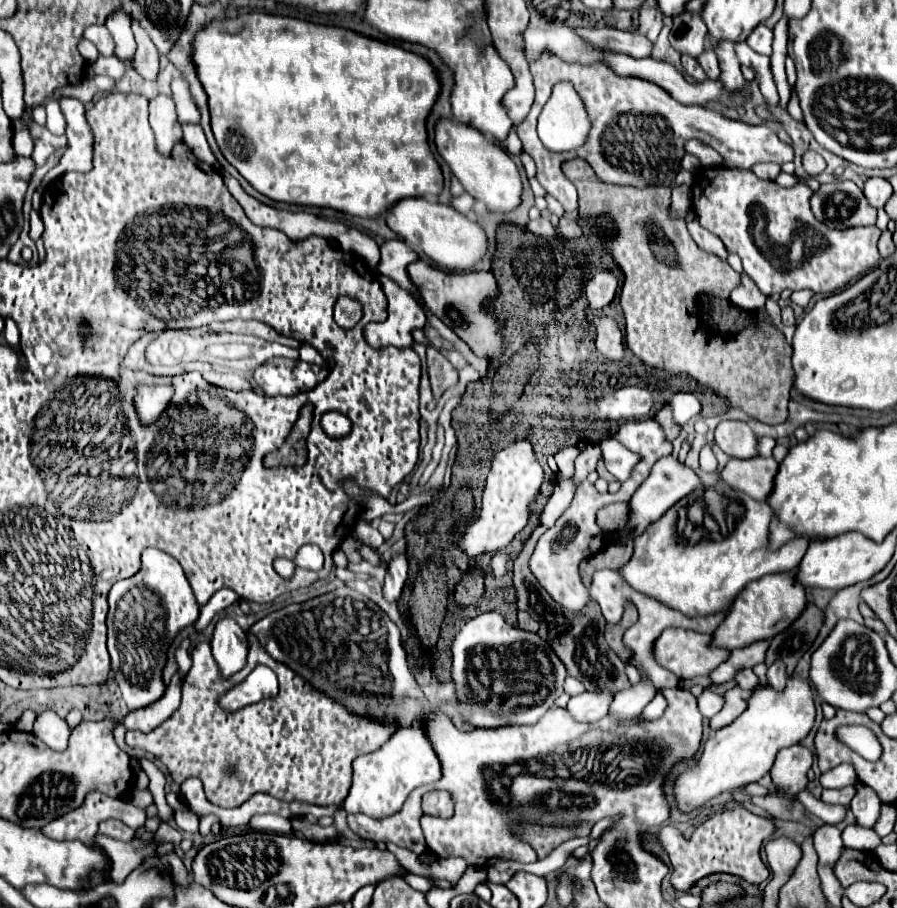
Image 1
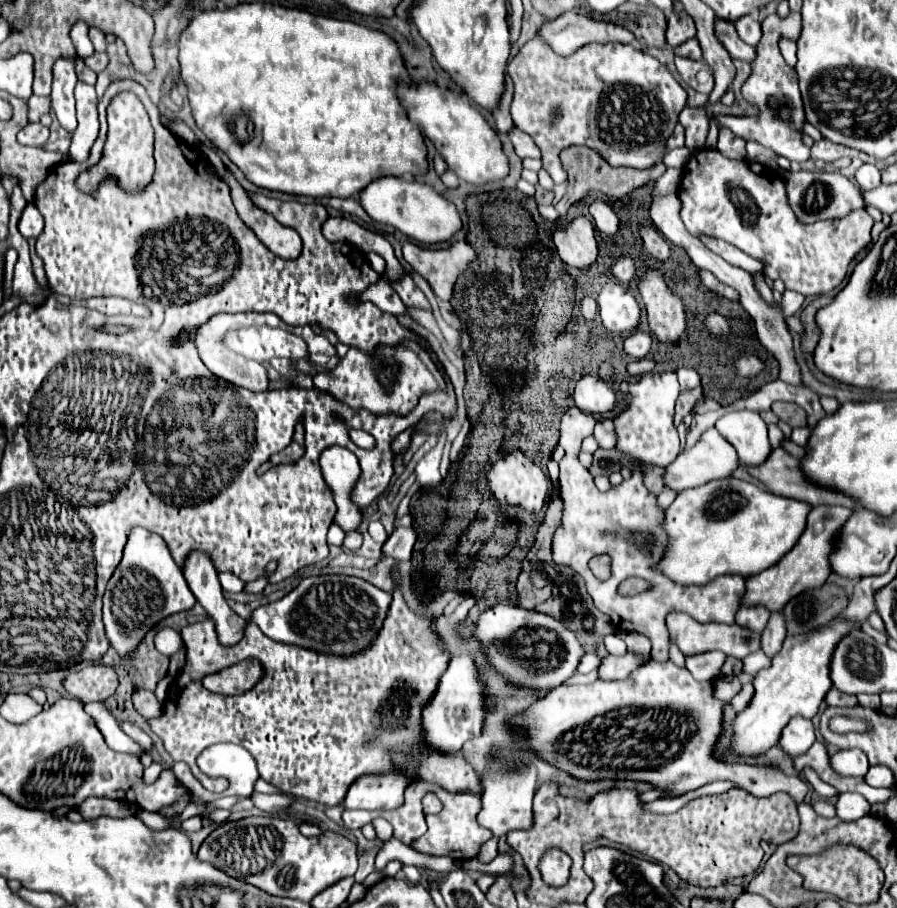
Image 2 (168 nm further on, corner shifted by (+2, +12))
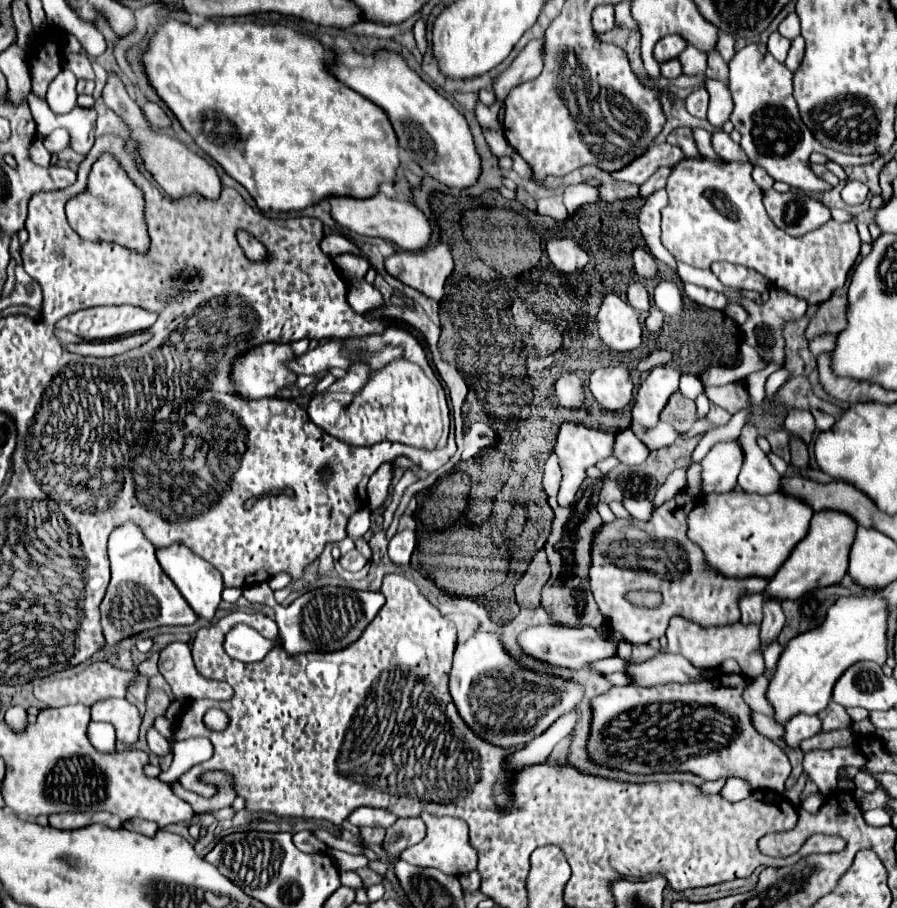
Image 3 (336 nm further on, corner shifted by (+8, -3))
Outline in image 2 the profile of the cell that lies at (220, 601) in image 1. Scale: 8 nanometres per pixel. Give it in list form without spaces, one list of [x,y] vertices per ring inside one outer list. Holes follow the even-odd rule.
[[[219,573],[219,581],[221,581],[223,591],[229,591],[229,593],[239,593],[245,587],[245,581],[235,577],[233,573]]]

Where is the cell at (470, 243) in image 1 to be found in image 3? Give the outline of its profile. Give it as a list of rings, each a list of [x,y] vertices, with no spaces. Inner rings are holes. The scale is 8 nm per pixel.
[[[377,192],[371,198],[357,200],[357,198],[329,198],[331,216],[351,232],[371,236],[371,238],[385,238],[397,244],[401,250],[421,250],[431,242],[433,226],[431,220],[409,200],[389,198],[383,192]]]

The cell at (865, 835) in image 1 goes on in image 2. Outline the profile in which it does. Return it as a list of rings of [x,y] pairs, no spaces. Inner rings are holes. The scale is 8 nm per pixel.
[[[839,793],[835,807],[837,807],[839,819],[843,821],[857,821],[859,817],[867,815],[871,809],[869,801],[859,793]]]

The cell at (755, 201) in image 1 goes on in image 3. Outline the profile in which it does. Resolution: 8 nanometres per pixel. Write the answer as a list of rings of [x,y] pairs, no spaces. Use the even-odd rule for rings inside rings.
[[[685,158],[677,166],[673,166],[673,172],[667,180],[667,192],[669,192],[669,204],[663,208],[663,222],[661,222],[661,242],[663,246],[681,262],[687,262],[695,268],[709,268],[713,262],[731,262],[741,264],[747,268],[753,268],[761,272],[773,286],[799,296],[801,300],[807,300],[809,306],[821,304],[839,288],[845,286],[849,268],[855,264],[859,256],[859,232],[855,222],[827,222],[825,226],[793,238],[779,230],[771,218],[767,216],[767,210],[763,206],[763,192],[751,178],[751,164],[741,162],[719,162],[719,160],[707,160],[707,158]]]

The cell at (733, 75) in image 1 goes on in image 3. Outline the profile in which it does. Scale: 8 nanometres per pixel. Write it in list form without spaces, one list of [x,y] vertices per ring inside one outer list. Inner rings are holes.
[[[705,78],[705,90],[711,96],[707,120],[713,126],[723,126],[723,122],[729,120],[729,114],[733,110],[731,92],[729,92],[729,88],[721,80],[715,80],[715,78]]]

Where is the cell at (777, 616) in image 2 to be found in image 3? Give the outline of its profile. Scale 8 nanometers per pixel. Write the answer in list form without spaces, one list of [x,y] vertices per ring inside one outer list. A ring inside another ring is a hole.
[[[765,600],[763,612],[765,612],[765,618],[761,622],[761,642],[769,646],[771,642],[777,640],[779,632],[783,630],[785,616],[781,610],[781,602],[777,602],[777,600]]]

